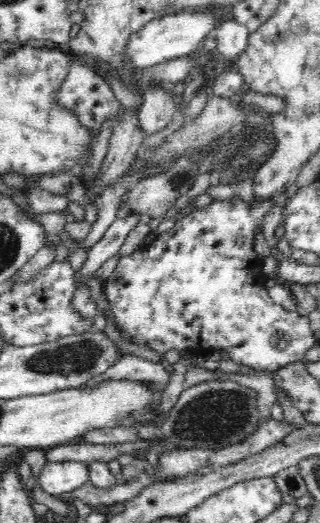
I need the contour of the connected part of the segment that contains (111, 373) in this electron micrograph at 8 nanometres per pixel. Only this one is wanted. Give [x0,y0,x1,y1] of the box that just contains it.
[84,355,171,390]

